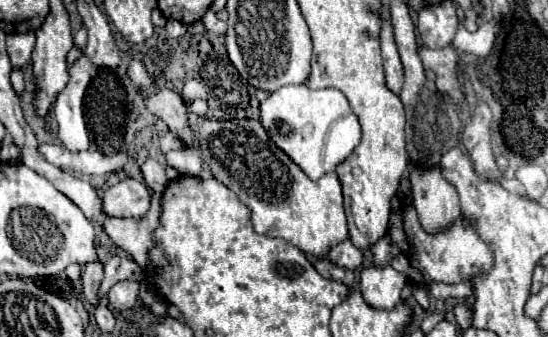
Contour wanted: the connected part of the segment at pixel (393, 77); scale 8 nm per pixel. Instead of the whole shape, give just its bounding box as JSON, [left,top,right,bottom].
[381,17,403,95]

